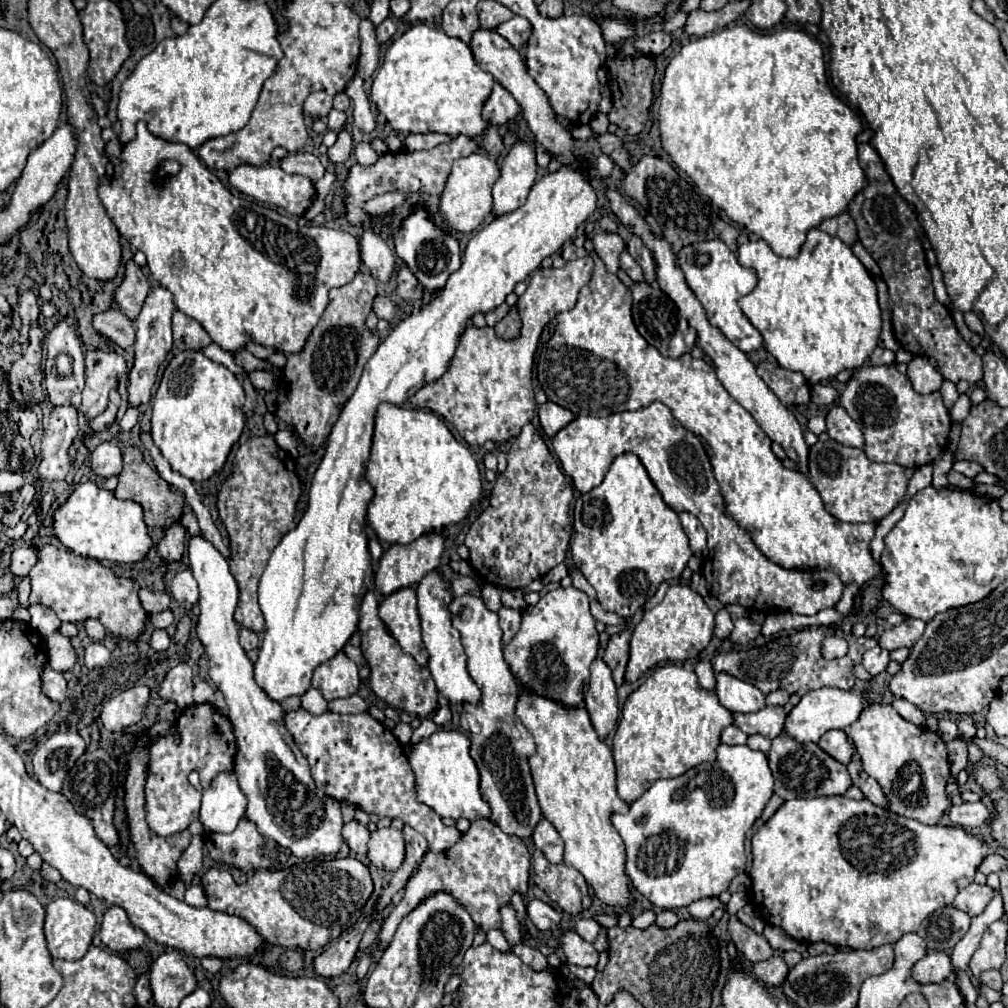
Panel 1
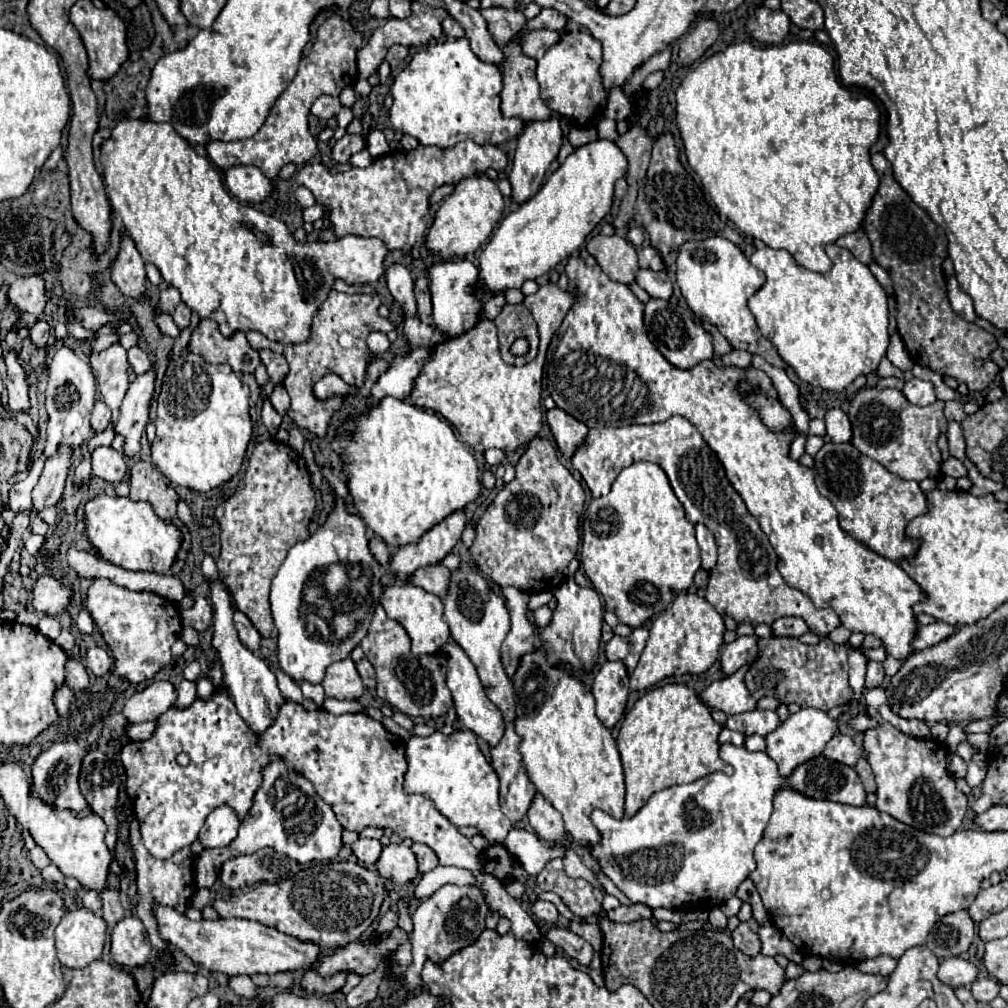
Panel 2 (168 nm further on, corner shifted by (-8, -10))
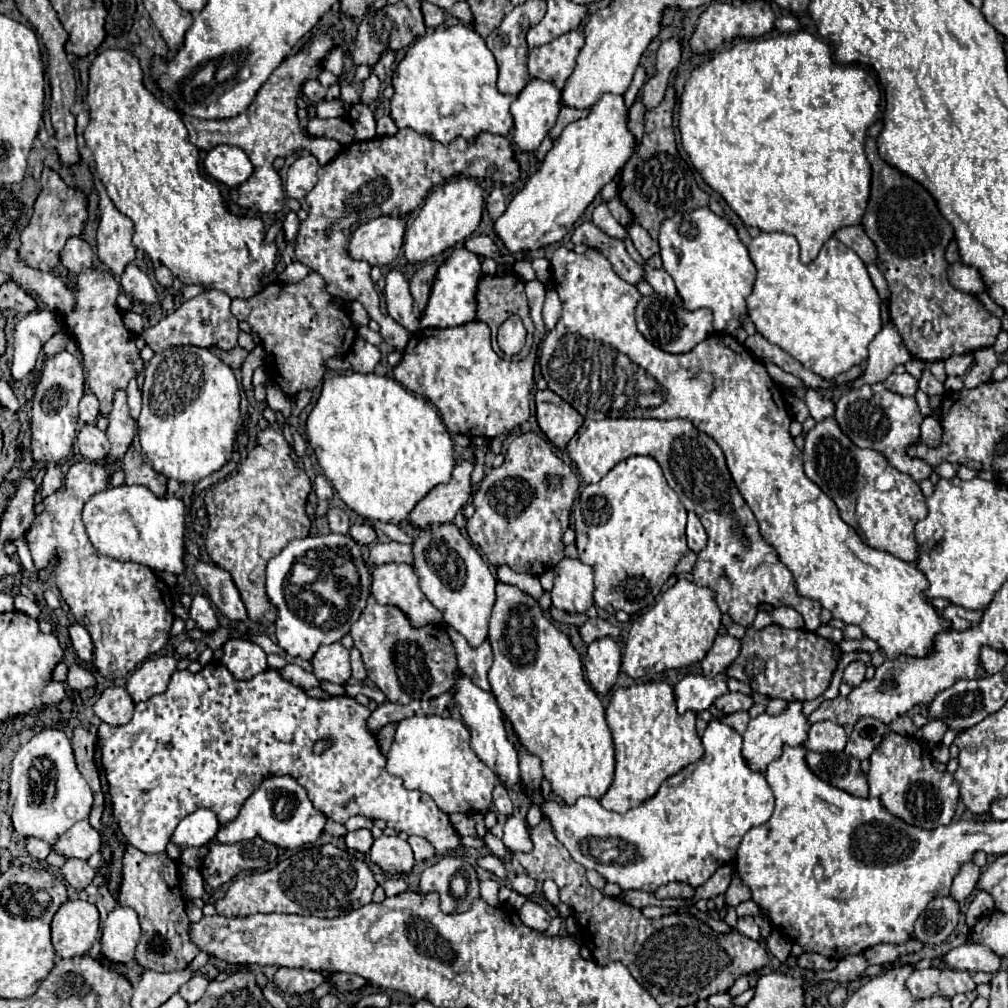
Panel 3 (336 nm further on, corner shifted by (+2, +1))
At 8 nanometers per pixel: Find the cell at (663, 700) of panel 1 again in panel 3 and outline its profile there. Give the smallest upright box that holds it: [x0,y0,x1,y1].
[600,682,704,812]

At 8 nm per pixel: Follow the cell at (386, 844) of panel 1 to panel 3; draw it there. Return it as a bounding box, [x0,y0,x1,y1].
[370,836,414,874]

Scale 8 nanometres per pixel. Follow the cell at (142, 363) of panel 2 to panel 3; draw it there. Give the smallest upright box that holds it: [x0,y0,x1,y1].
[126,378,142,420]

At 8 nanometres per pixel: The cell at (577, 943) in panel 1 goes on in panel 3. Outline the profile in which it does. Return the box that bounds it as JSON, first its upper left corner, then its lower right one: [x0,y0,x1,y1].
[518,900,550,932]

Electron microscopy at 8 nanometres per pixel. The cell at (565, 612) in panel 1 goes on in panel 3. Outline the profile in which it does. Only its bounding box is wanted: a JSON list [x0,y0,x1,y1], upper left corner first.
[552,558,594,614]

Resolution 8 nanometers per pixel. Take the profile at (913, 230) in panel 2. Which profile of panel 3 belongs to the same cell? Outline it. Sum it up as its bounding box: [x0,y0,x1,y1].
[862,138,1000,362]

